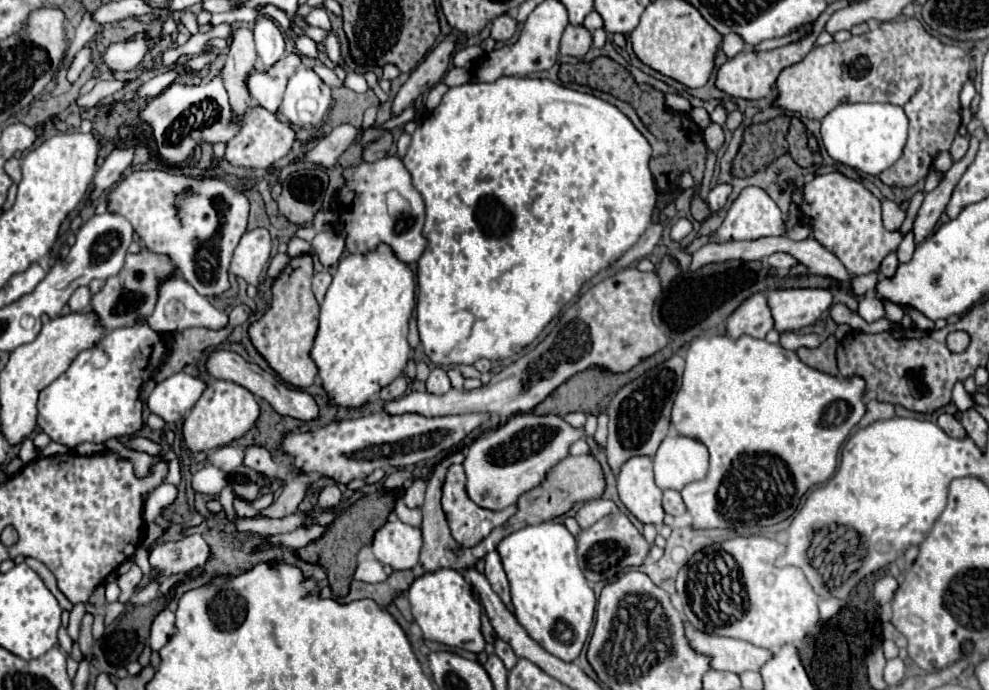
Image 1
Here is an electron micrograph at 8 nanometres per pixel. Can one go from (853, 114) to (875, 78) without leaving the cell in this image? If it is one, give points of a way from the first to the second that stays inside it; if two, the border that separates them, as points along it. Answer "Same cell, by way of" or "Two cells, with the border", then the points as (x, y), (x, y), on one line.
Two cells, with the border (821, 120), (842, 103), (890, 103), (890, 105), (903, 106), (904, 113), (908, 121), (910, 121), (909, 129)

